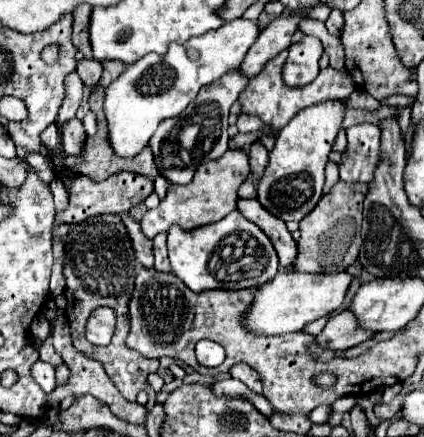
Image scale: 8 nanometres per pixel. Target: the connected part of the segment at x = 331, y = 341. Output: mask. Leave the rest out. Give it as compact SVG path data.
M342 310L328 318L324 330L318 336L314 336L314 340L320 348L348 350L348 348L368 340L372 334L374 332L362 332L358 328L358 324L354 324L354 316L350 316L348 310Z

